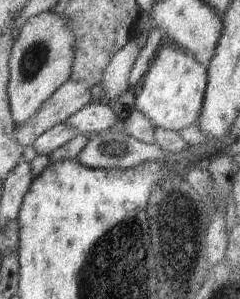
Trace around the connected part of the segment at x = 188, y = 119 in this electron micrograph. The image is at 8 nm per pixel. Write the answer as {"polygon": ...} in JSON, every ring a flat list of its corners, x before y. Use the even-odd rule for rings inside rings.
{"polygon":[[165,47,155,53,146,72,134,109,141,111,149,119,149,123,157,129,179,132,190,125,196,125,201,117,207,89,206,67,186,51]]}

